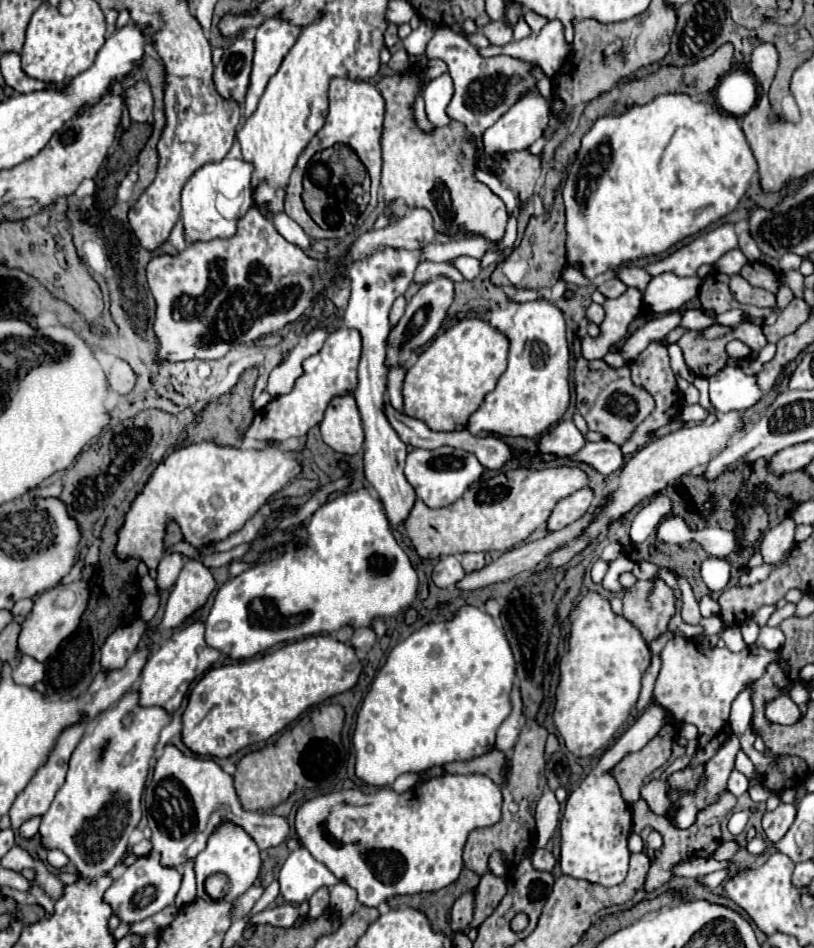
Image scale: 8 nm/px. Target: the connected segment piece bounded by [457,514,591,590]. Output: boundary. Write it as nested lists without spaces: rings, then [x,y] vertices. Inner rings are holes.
[[[587,514],[579,522],[573,522],[571,526],[567,526],[559,532],[549,532],[543,540],[535,540],[535,542],[523,544],[515,550],[509,550],[501,558],[497,558],[489,566],[485,566],[483,570],[467,574],[457,586],[461,590],[475,590],[475,588],[481,588],[481,586],[487,586],[493,582],[507,580],[519,572],[533,570],[539,562],[543,562],[547,558],[549,552],[573,542],[589,522],[591,522],[591,516]]]

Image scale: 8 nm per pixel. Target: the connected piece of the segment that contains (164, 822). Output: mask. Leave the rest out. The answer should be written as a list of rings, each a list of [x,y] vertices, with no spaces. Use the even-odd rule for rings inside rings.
[[[173,744],[163,748],[163,754],[153,770],[153,780],[145,790],[145,808],[149,816],[149,828],[153,832],[153,848],[161,852],[161,862],[165,866],[181,866],[187,858],[195,858],[207,846],[207,836],[211,836],[211,832],[215,832],[223,820],[239,824],[261,850],[287,840],[289,824],[285,818],[267,812],[243,810],[231,780],[233,778],[211,758],[187,756]]]

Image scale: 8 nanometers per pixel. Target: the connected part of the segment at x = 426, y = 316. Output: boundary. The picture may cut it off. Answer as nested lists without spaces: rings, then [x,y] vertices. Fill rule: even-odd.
[[[437,276],[437,278],[429,280],[425,286],[421,286],[421,290],[407,304],[407,310],[401,316],[399,324],[395,324],[395,328],[391,328],[391,332],[389,332],[387,368],[391,368],[391,364],[407,364],[411,360],[411,356],[415,354],[415,350],[421,348],[423,344],[427,344],[437,334],[441,322],[447,316],[451,302],[453,302],[453,280],[451,278]]]

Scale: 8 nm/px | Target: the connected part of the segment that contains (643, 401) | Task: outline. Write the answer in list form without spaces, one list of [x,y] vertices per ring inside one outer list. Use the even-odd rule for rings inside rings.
[[[575,334],[571,352],[575,358],[573,378],[577,392],[577,410],[589,424],[589,430],[603,434],[605,440],[623,444],[633,428],[653,412],[653,398],[643,388],[637,388],[631,382],[629,366],[613,368],[605,360],[585,360],[581,354],[581,338]]]

